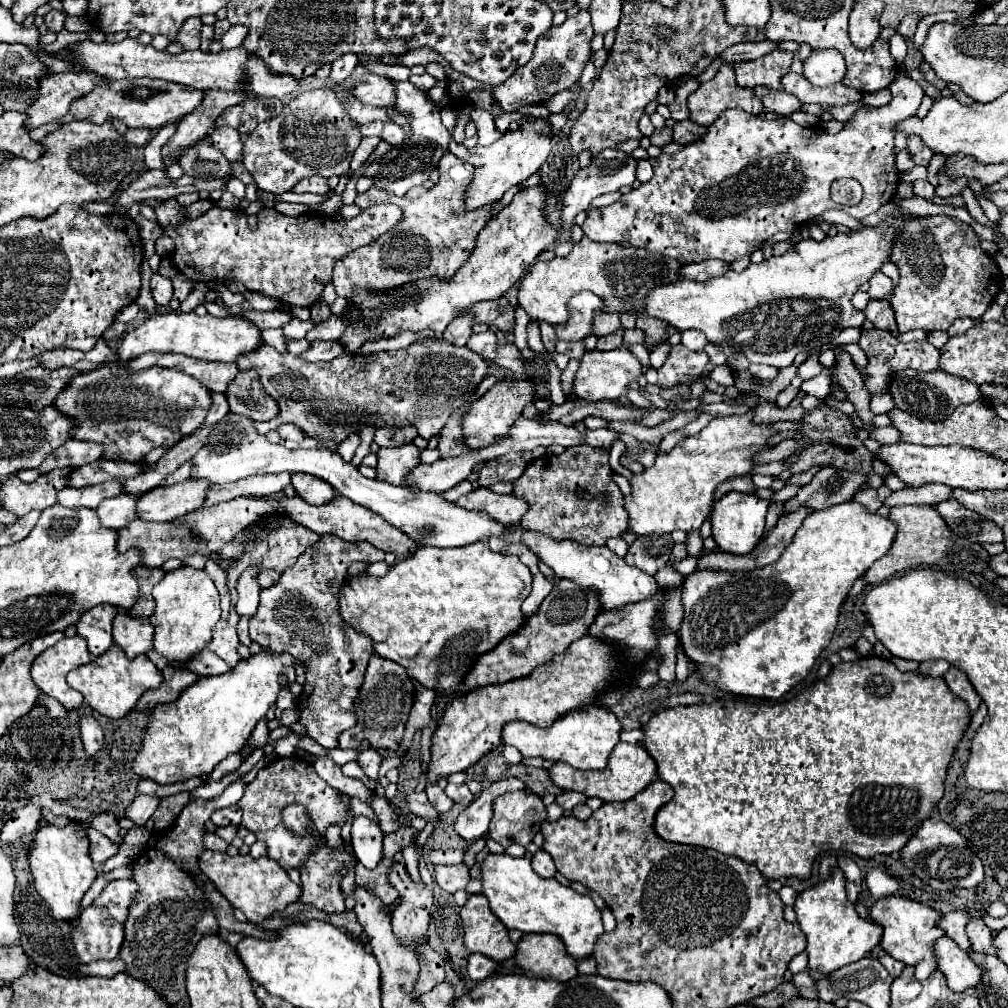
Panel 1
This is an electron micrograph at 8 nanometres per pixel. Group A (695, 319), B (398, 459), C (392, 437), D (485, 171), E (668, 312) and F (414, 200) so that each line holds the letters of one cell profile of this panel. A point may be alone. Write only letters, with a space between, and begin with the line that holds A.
A E
B
C
D
F

